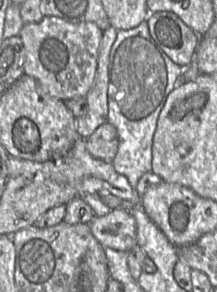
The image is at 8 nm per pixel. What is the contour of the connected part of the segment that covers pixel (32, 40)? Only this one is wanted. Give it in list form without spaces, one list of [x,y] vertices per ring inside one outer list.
[[[54,16],[24,24],[18,35],[24,48],[24,73],[62,101],[86,97],[94,82],[102,34],[103,30],[93,22],[71,23]]]

